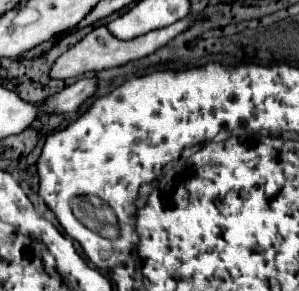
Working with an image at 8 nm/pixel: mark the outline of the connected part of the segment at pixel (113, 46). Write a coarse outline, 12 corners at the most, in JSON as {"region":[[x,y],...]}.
{"region":[[191,16],[133,40],[105,26],[61,54],[55,80],[145,58],[187,30]]}

